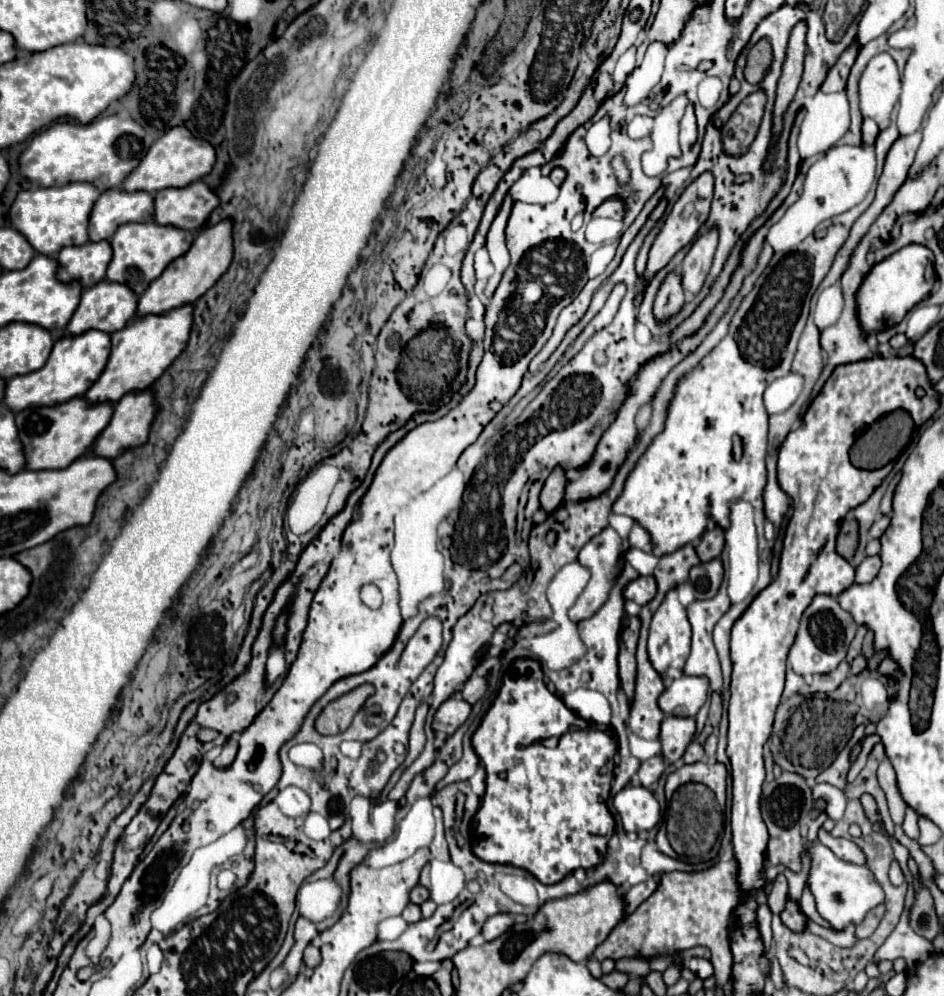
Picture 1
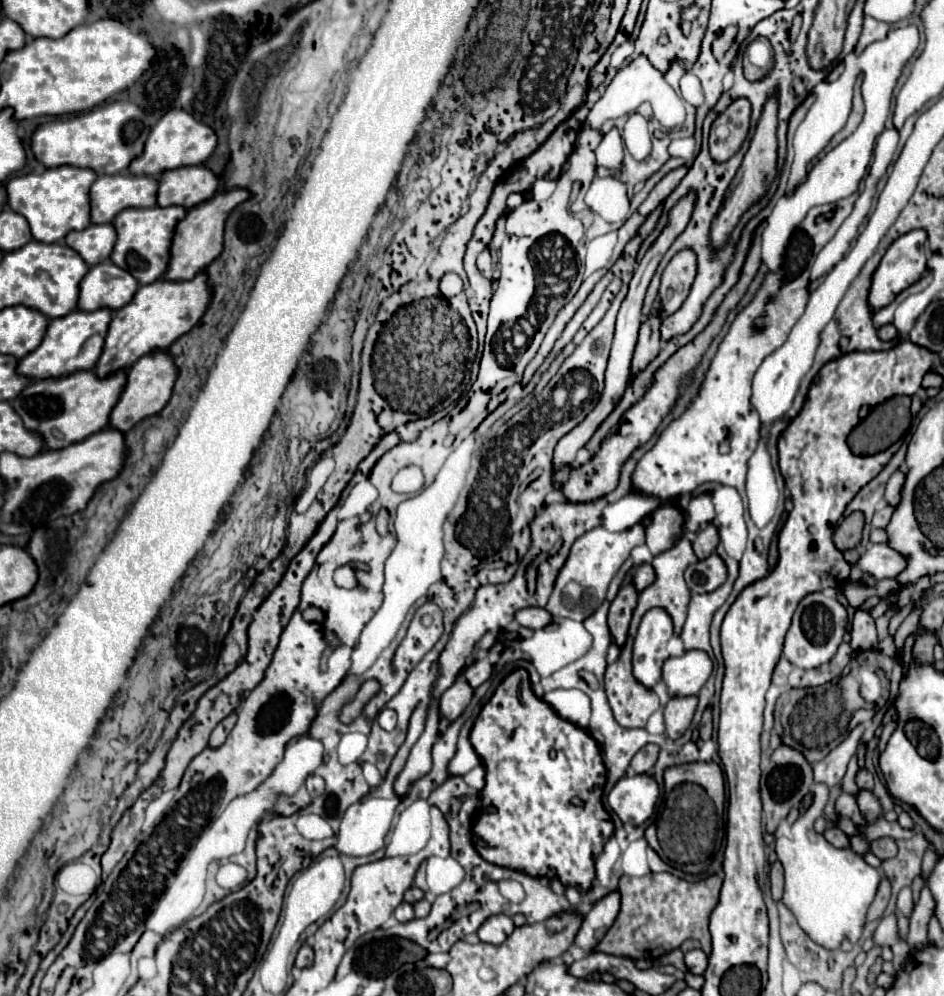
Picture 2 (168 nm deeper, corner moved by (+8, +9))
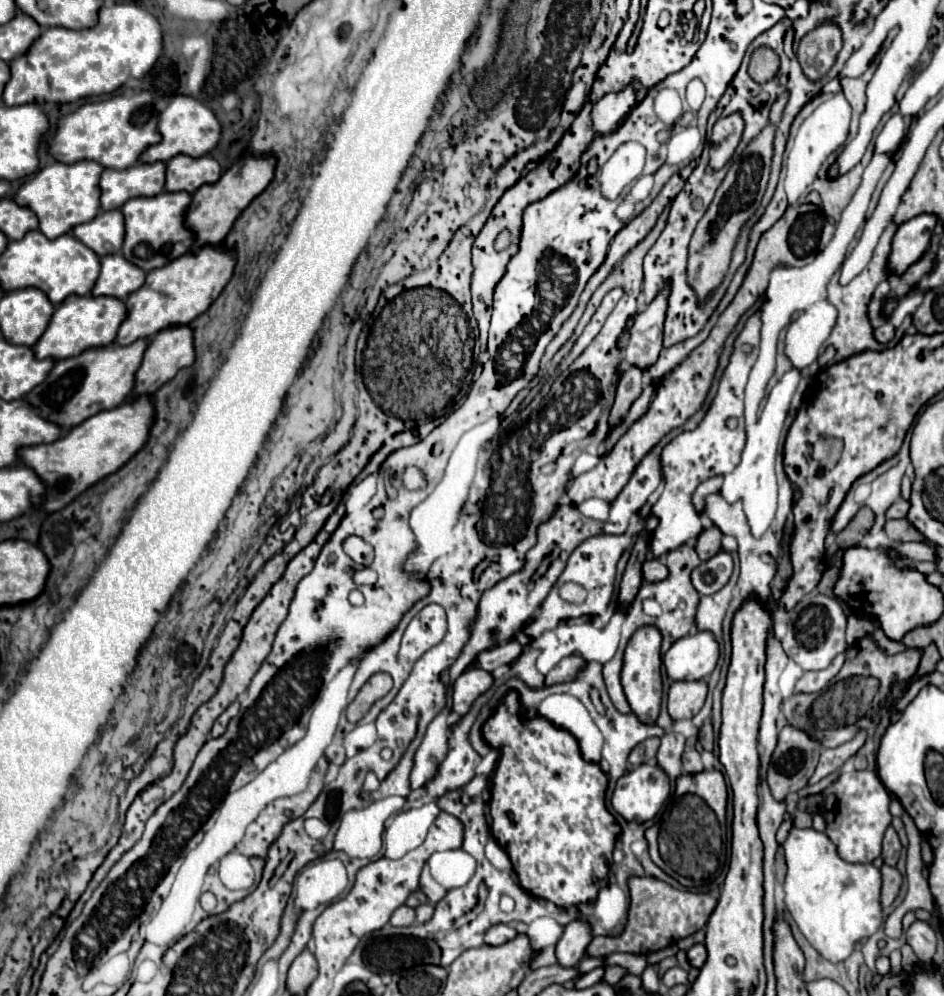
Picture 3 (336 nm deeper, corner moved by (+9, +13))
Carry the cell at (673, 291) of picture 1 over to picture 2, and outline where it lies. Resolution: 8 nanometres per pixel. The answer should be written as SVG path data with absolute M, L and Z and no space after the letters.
M655 306L639 330L639 340L631 362L631 378L635 378L635 374L639 374L639 370L643 370L659 354L659 344L661 344L659 326L661 326L659 308Z

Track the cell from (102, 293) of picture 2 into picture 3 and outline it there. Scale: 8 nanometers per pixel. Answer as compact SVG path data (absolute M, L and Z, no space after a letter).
M108 254L100 258L100 276L92 288L92 296L114 296L124 300L142 286L144 276L146 274L138 266L126 262L122 254Z

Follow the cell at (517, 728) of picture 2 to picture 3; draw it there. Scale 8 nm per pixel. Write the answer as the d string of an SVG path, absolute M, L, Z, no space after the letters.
M510 690L500 700L496 710L482 726L486 744L500 752L494 778L492 778L492 836L508 852L518 882L524 890L530 890L536 898L554 902L556 906L576 906L586 900L594 900L598 890L608 884L606 876L612 864L612 850L620 834L620 826L606 810L604 792L608 786L606 774L596 762L582 758L578 740L564 728L554 726L542 716L528 718L522 712L518 692Z

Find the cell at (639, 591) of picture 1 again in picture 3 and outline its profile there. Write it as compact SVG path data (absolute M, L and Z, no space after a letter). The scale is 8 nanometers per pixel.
M656 558L646 560L642 564L642 576L646 582L658 582L658 580L664 580L668 576L668 568L662 562L658 562Z

